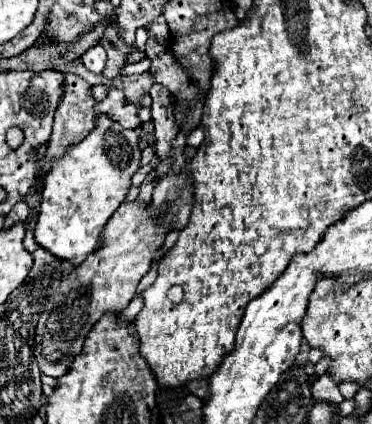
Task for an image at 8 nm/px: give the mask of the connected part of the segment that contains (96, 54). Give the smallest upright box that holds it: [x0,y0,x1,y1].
[80,44,106,74]

